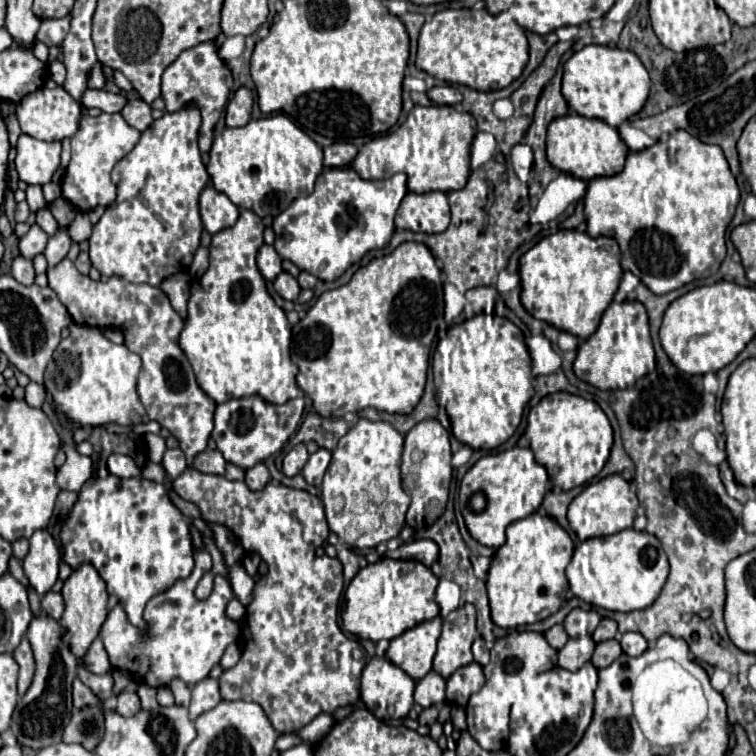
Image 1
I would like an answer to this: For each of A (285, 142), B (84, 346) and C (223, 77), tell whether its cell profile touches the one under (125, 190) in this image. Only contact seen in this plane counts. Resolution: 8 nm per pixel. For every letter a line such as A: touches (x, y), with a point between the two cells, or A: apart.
A: touches (208, 173)
B: apart
C: touches (200, 120)

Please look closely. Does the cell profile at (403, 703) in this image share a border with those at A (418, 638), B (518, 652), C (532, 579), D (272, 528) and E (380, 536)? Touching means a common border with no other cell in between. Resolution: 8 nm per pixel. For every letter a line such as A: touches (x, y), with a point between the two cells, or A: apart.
A: touches (400, 668)
B: apart
C: apart
D: touches (360, 679)
E: apart

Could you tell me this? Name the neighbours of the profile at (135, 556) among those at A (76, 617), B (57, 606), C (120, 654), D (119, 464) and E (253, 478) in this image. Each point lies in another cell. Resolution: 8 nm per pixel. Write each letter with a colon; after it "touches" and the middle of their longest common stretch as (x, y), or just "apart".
A: touches (97, 573)
B: apart
C: touches (143, 610)
D: touches (124, 478)
E: apart

